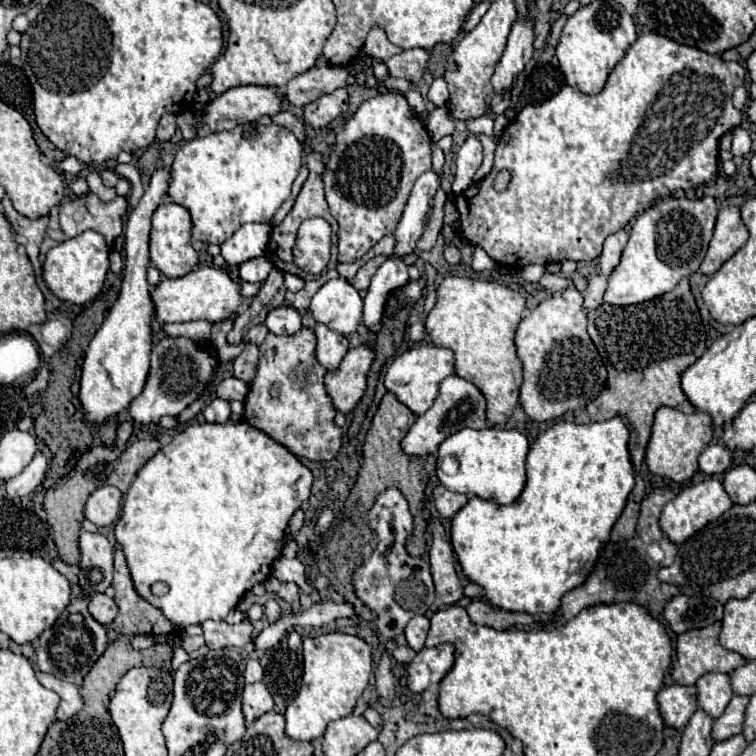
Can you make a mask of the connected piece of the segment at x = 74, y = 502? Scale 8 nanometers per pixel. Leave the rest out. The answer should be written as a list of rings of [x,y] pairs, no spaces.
[[[92,447],[88,453],[84,453],[76,467],[62,477],[50,491],[46,491],[44,497],[44,511],[48,515],[48,525],[54,529],[56,533],[56,547],[58,547],[58,557],[68,563],[68,565],[76,565],[80,561],[80,553],[78,553],[78,533],[82,527],[82,519],[84,519],[84,505],[86,505],[86,497],[106,481],[106,477],[112,471],[112,465],[116,461],[116,453],[108,447]]]

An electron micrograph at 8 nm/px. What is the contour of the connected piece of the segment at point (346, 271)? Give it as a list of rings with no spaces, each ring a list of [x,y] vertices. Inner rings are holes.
[[[370,249],[370,253],[366,253],[362,259],[358,259],[358,261],[354,261],[354,263],[348,263],[348,265],[338,265],[336,269],[338,269],[338,273],[340,273],[340,277],[344,277],[344,279],[348,279],[348,277],[352,277],[358,269],[360,269],[360,265],[364,265],[370,257],[376,257],[374,255],[374,249]]]

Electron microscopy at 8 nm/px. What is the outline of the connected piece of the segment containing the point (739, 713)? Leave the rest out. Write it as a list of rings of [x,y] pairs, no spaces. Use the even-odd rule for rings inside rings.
[[[734,695],[732,701],[728,703],[726,711],[722,713],[722,717],[718,717],[714,721],[712,739],[716,743],[724,741],[724,739],[728,739],[732,735],[738,735],[742,731],[742,717],[744,717],[744,711],[746,711],[746,701],[748,701],[748,697]]]

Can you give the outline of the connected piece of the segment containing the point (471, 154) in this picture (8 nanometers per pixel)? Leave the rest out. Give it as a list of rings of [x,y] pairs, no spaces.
[[[468,135],[468,139],[464,141],[464,145],[456,155],[456,173],[452,183],[452,191],[456,195],[472,185],[472,175],[480,165],[482,165],[482,143],[478,141],[476,135]]]

